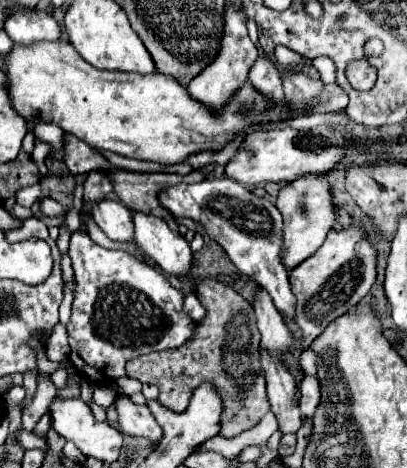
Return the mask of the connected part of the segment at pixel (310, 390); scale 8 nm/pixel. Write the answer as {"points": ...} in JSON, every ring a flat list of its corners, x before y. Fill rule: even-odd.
{"points":[[304,377,302,379,302,399,300,399,300,411,304,417,312,417,316,407,320,403,320,385,316,377]]}

